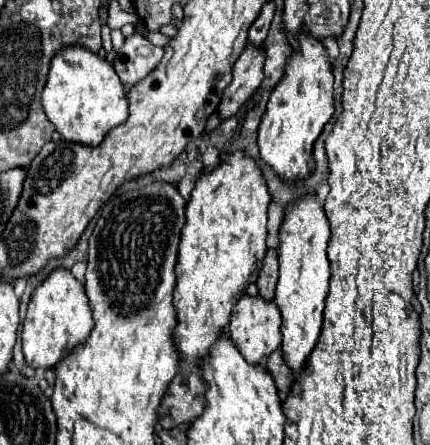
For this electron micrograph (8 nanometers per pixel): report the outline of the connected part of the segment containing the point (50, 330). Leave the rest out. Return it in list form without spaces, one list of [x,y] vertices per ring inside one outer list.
[[[54,270],[46,282],[42,282],[28,304],[28,312],[22,326],[22,348],[24,358],[30,368],[56,368],[56,362],[60,358],[66,358],[74,346],[80,346],[80,342],[88,340],[88,334],[92,332],[94,320],[88,306],[88,298],[84,292],[84,286],[68,272],[68,270]]]

